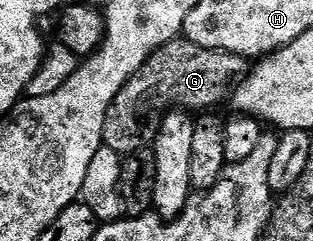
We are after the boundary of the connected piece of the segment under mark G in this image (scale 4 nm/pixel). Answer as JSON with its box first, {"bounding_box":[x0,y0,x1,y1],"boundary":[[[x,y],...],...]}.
{"bounding_box":[103,38,245,158],"boundary":[[[177,38],[166,42],[136,71],[135,76],[129,78],[126,86],[114,98],[110,110],[104,119],[104,143],[103,147],[120,153],[121,157],[127,158],[133,154],[140,154],[145,151],[144,147],[155,141],[160,121],[168,115],[170,110],[193,110],[192,108],[204,108],[200,110],[212,110],[215,104],[220,104],[229,99],[234,85],[245,75],[245,57],[233,52],[222,50],[210,50],[198,46],[194,42],[183,38]]]}

